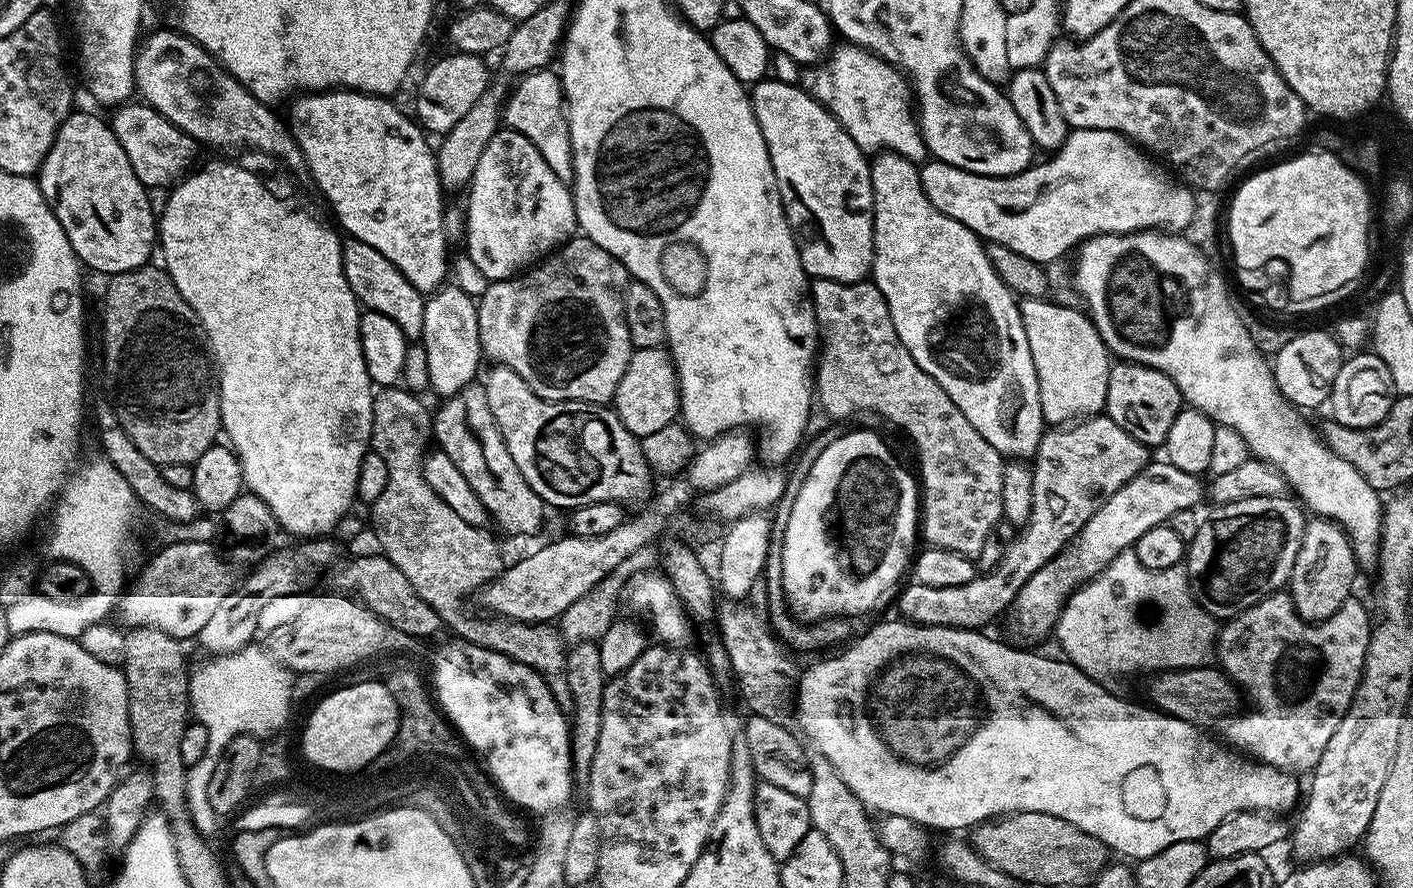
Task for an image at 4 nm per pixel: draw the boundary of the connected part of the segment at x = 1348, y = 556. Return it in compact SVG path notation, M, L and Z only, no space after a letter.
M1312 518L1304 525L1302 546L1294 558L1292 578L1286 588L1296 612L1306 622L1330 618L1353 595L1352 579L1358 573L1356 551L1348 535L1333 520Z

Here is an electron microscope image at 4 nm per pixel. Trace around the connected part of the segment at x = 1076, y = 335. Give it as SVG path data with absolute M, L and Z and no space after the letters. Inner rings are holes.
M1024 298L1019 306L1026 342L1030 342L1030 354L1038 374L1042 414L1049 425L1060 426L1105 411L1110 353L1091 319L1079 307L1069 308L1050 301Z

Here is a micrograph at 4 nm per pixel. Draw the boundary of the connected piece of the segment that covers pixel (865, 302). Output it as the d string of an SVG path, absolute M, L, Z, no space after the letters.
M813 279L810 284L812 309L816 311L816 331L818 333L818 367L814 372L814 396L818 406L832 420L844 422L847 416L859 412L877 412L884 420L897 424L912 439L916 447L916 460L920 463L918 484L922 489L922 540L925 545L942 550L954 550L979 558L982 545L990 538L997 524L1004 520L1002 510L1002 474L1006 463L974 426L966 419L966 414L950 402L950 394L938 386L918 362L902 346L886 306L886 298L876 288L875 283L861 282L843 284L833 280Z

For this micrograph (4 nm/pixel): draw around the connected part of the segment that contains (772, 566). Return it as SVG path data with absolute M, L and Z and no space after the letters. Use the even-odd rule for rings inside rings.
M802 448L795 453L794 459L791 461L791 464L793 463L792 469L787 469L786 472L782 498L774 505L774 511L770 516L772 541L768 547L768 566L766 569L766 584L768 580L768 612L766 611L766 619L772 631L776 633L777 640L793 653L820 652L816 654L824 654L829 650L839 649L841 646L851 644L853 640L859 640L862 634L869 632L874 623L873 617L868 614L863 616L834 616L826 620L805 622L792 615L788 606L788 599L784 596L780 547L784 541L786 522L790 522L790 510L794 510L794 498L798 498L798 493L802 490L802 482L806 482L806 478L810 474L810 466L814 466L814 462L818 462L820 455L822 455L820 452L806 452Z

